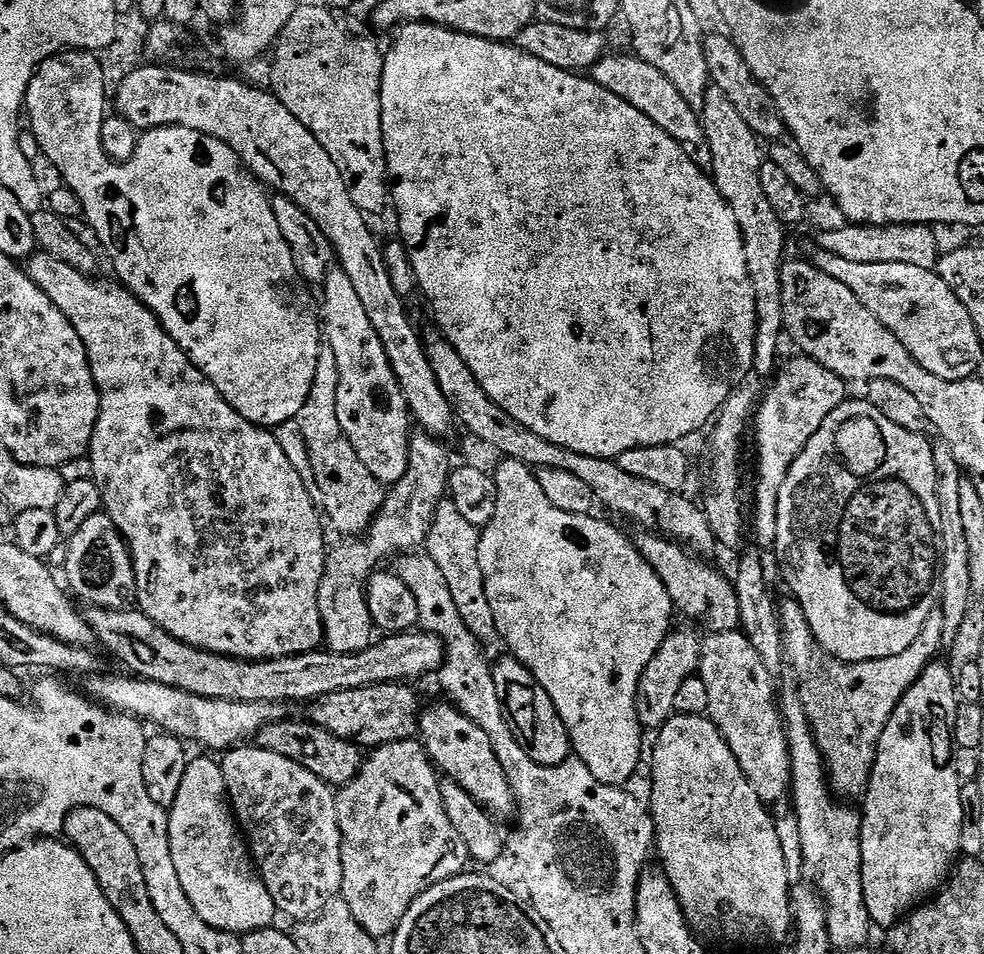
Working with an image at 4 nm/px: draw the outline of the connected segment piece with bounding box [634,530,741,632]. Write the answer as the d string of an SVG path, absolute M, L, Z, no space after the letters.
M640 530L640 533L634 536L634 543L637 550L646 558L648 565L655 570L658 578L666 586L666 590L672 599L672 607L677 613L685 612L688 616L704 616L713 608L716 611L716 616L712 616L708 620L709 629L712 632L730 632L741 627L739 598L736 596L733 581L731 579L728 581L718 569L711 568L704 561L707 559L693 554L691 551L686 550L684 544L656 530Z

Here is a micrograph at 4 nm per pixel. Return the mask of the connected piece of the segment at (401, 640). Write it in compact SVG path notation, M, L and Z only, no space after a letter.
M92 606L84 612L84 621L92 627L97 641L101 645L104 643L128 667L125 669L129 673L206 699L244 703L310 702L319 696L371 684L412 682L415 676L439 673L444 666L444 641L433 632L423 630L393 632L360 652L317 650L293 656L273 656L269 660L240 660L237 656L223 656L182 642L159 628L145 612L131 607Z

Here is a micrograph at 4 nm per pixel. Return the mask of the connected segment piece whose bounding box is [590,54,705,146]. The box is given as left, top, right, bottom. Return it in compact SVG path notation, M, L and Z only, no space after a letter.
M605 54L596 64L592 65L590 78L598 86L610 90L610 94L618 94L618 98L630 102L630 106L642 110L646 118L662 126L662 130L666 130L666 134L670 134L679 144L693 146L692 144L705 139L701 113L690 102L686 102L686 98L682 98L678 86L674 86L674 82L670 82L670 78L662 74L662 70L650 66L650 62L641 60L639 56Z

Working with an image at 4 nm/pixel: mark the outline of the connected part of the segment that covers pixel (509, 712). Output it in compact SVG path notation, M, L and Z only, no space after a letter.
M504 654L500 661L492 664L492 677L498 690L498 698L502 702L504 717L512 725L517 740L524 745L529 758L546 765L558 765L569 760L573 750L568 728L536 675L515 656Z

